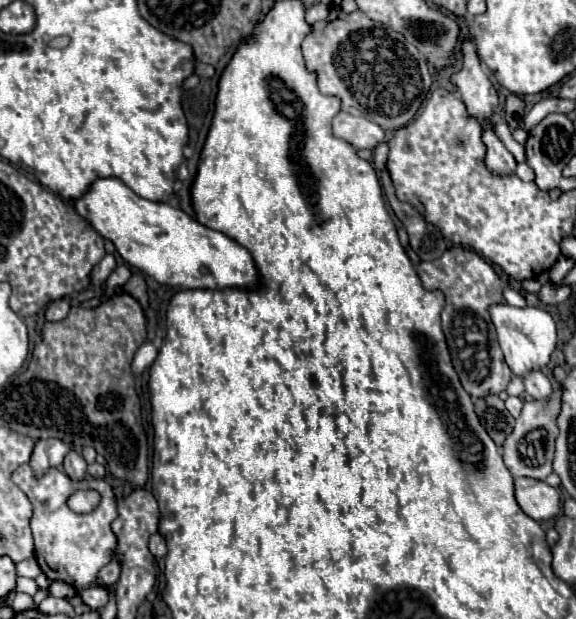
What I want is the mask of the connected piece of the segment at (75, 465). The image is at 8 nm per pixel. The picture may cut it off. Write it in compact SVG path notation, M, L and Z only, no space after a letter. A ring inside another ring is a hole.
M74 450L68 452L68 456L64 458L64 470L66 470L66 474L68 474L72 480L76 480L76 482L80 482L80 480L86 478L86 462L84 462L84 458L82 458L80 454L76 454Z

